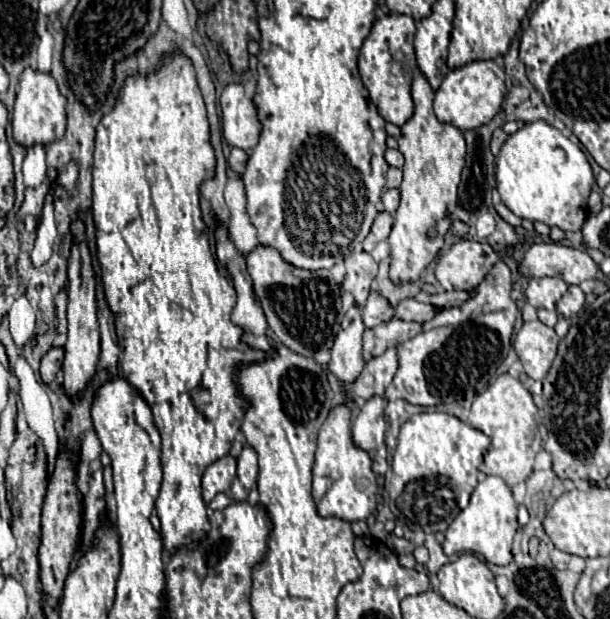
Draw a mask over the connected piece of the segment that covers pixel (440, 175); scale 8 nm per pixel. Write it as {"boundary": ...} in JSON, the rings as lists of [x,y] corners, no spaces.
{"boundary":[[[418,73],[412,81],[412,99],[414,115],[406,121],[398,139],[406,163],[404,179],[400,185],[400,207],[396,211],[392,233],[388,237],[392,249],[392,281],[416,281],[438,255],[444,243],[444,235],[450,227],[450,213],[454,211],[458,201],[456,189],[466,157],[466,141],[462,131],[454,125],[438,121],[438,117],[434,115],[434,91],[422,73]]]}

